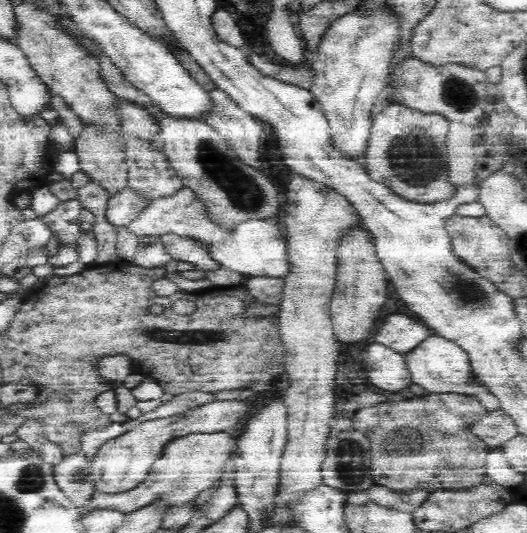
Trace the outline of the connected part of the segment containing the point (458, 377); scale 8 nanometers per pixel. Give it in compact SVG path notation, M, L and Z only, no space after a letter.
M432 334L426 341L411 353L404 355L407 368L411 371L415 384L419 384L430 393L453 393L472 396L479 401L487 413L501 411L499 398L478 380L474 373L470 354L456 341L447 340L444 336Z

